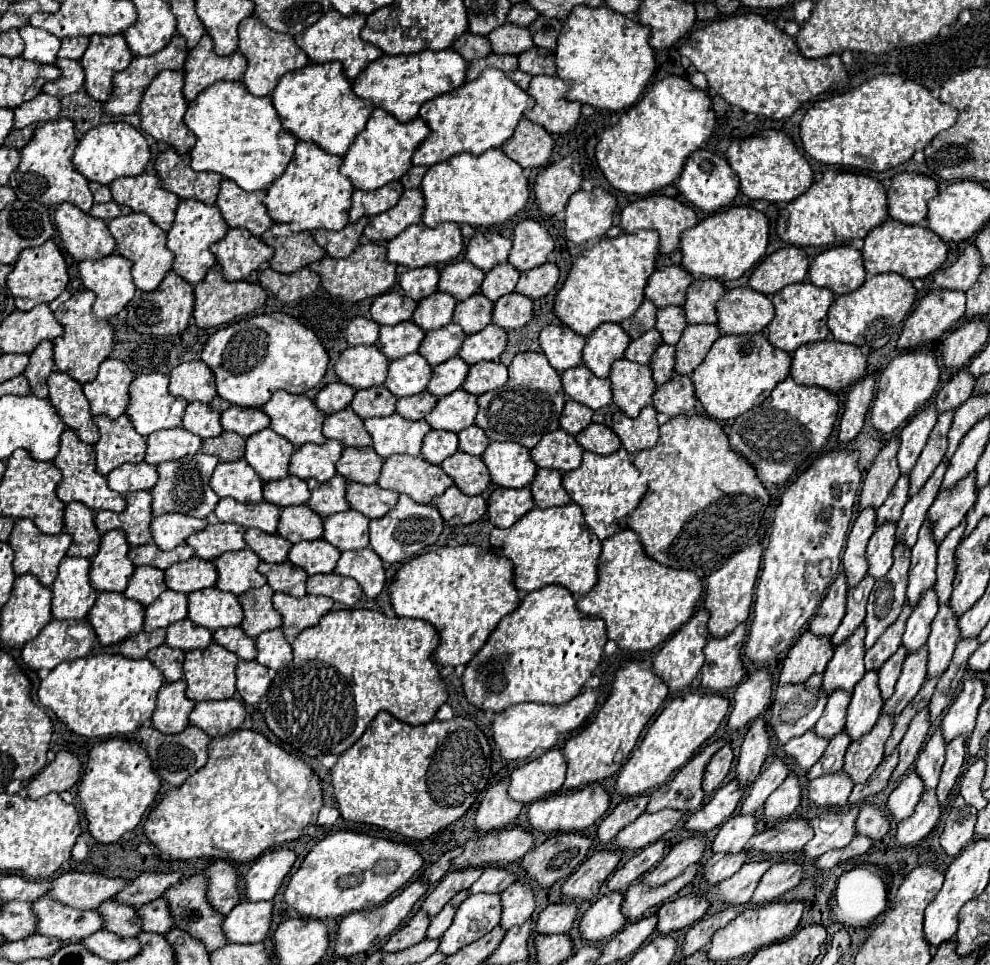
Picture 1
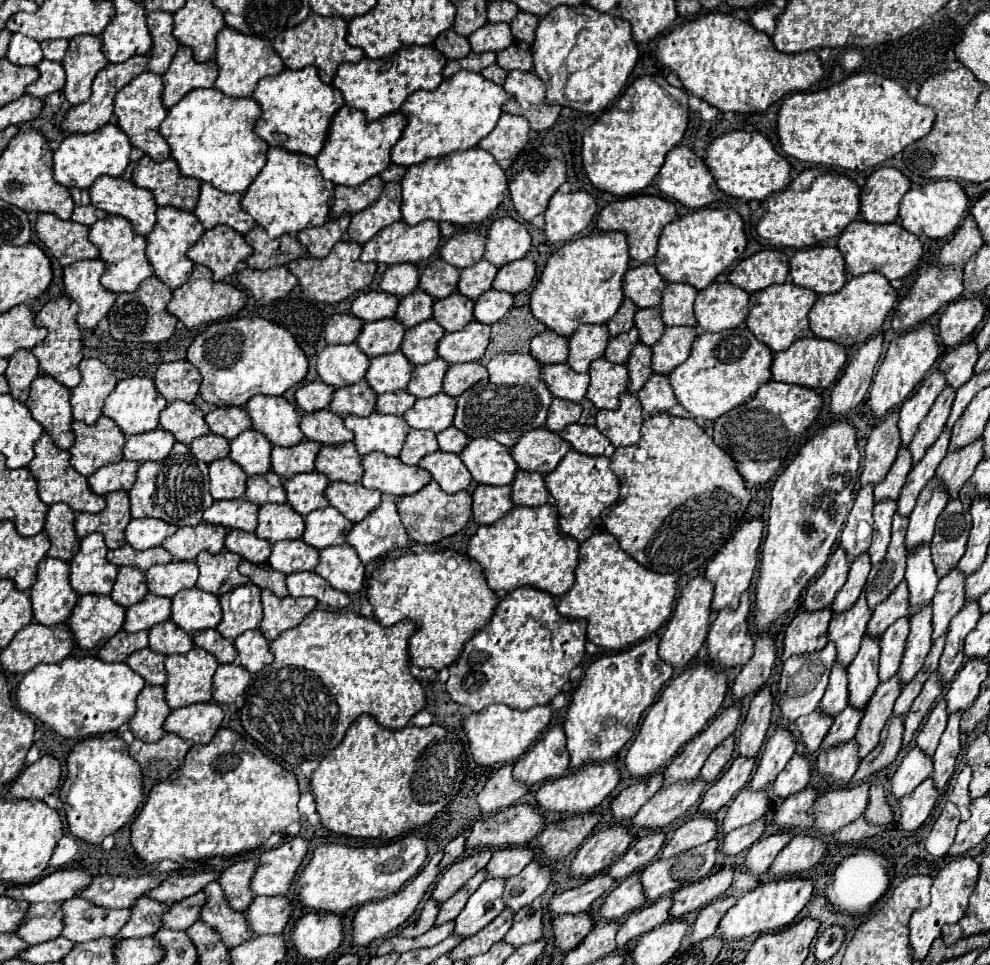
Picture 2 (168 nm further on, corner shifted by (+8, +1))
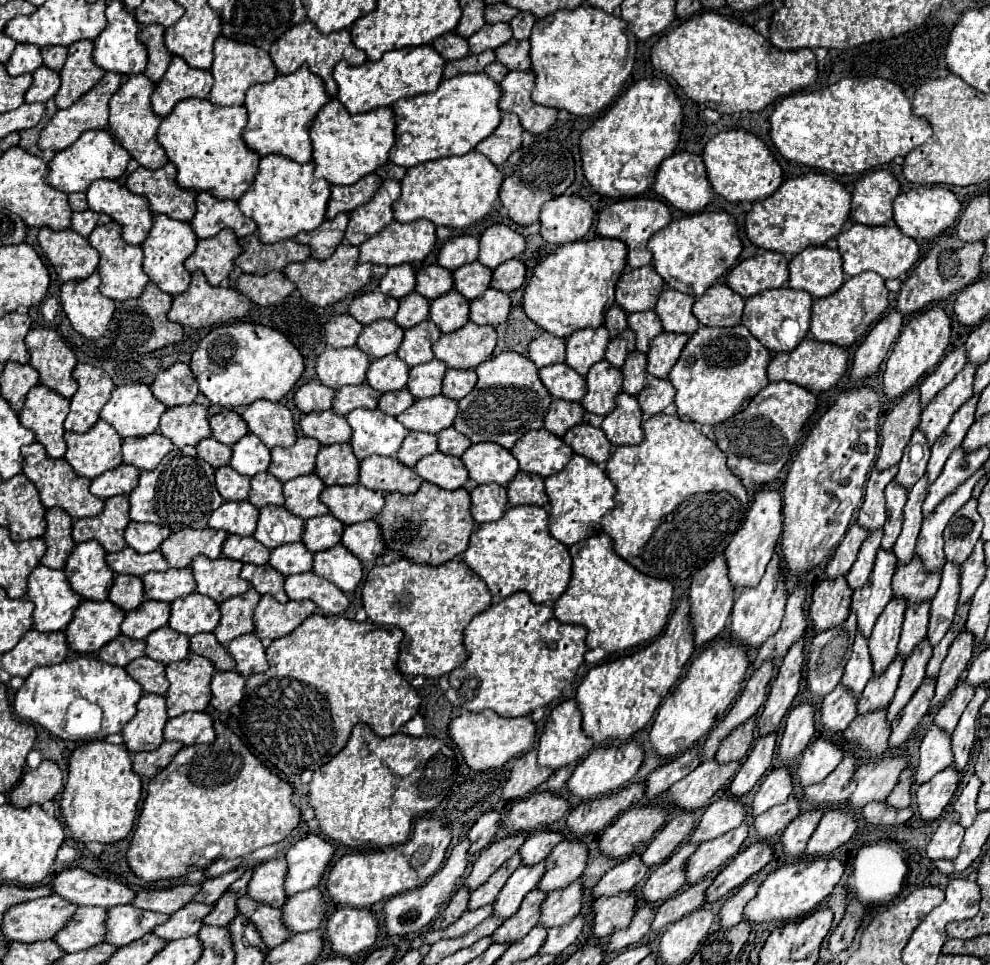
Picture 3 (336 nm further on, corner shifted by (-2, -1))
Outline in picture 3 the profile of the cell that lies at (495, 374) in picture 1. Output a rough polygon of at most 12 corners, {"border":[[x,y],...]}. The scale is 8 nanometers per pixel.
{"border":[[447,370],[443,396],[461,400],[477,384],[475,370]]}

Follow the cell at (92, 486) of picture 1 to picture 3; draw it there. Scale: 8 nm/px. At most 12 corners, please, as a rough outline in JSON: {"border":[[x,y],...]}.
{"border":[[23,446],[23,474],[37,484],[45,508],[73,520],[99,516],[105,502],[91,480],[45,446]]}

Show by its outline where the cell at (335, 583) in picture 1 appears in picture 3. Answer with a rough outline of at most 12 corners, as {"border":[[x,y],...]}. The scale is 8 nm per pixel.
{"border":[[313,572],[285,578],[291,600],[313,600],[341,614],[351,600]]}

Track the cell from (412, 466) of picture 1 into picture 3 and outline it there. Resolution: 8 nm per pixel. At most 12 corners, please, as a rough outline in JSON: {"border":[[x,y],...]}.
{"border":[[369,456],[359,482],[371,490],[413,494],[423,484],[397,458]]}

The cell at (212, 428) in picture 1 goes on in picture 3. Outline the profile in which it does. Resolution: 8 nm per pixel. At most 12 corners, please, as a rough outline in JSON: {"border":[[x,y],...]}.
{"border":[[199,404],[167,408],[159,432],[175,448],[211,436]]}

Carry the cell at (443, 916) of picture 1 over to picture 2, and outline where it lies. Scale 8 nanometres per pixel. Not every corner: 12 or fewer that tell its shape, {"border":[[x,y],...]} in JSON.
{"border":[[479,870],[457,894],[443,902],[437,924],[455,920],[469,896],[485,882]]}

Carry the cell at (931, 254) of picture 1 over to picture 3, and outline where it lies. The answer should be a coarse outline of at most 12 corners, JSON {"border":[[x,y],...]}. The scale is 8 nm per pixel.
{"border":[[897,226],[839,234],[843,272],[905,278],[919,246]]}

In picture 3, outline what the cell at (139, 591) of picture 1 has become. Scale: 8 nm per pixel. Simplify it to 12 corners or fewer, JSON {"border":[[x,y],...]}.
{"border":[[115,576],[109,600],[121,610],[145,598],[139,576]]}

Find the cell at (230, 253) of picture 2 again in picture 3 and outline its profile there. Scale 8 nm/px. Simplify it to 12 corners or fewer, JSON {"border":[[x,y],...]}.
{"border":[[231,230],[199,240],[185,260],[189,272],[203,270],[219,286],[243,254]]}

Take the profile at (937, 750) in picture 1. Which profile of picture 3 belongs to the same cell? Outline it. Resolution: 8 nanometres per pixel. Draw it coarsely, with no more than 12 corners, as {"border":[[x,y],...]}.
{"border":[[961,682],[935,714],[935,726],[951,734],[973,696]]}

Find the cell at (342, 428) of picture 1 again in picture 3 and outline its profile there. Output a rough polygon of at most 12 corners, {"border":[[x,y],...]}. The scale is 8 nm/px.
{"border":[[333,410],[305,414],[299,426],[323,446],[349,442],[345,416]]}

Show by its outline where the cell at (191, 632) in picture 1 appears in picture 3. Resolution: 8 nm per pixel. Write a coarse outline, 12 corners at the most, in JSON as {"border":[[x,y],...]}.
{"border":[[163,626],[147,636],[145,652],[163,664],[189,654],[189,636]]}

